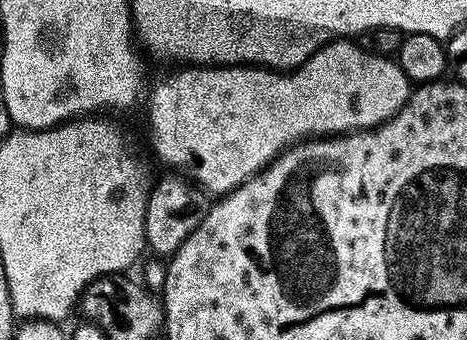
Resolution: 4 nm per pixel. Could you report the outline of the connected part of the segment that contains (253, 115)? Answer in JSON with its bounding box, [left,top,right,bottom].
[148,38,410,194]

